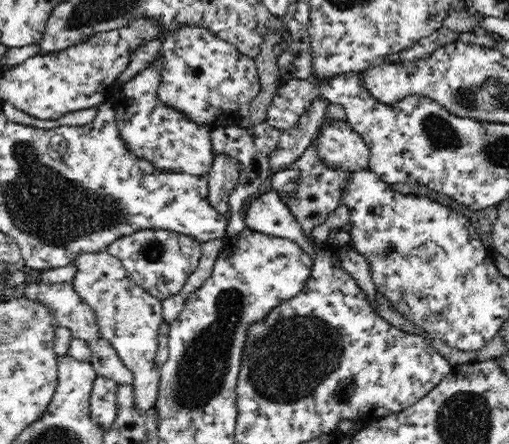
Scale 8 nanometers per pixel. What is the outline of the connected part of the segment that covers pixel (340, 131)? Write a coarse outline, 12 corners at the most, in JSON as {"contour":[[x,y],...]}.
{"contour":[[346,121],[324,123],[313,145],[323,165],[369,169],[369,147]]}

